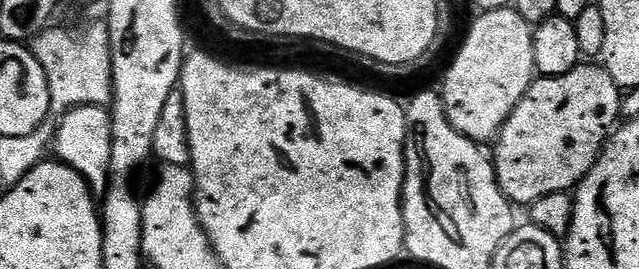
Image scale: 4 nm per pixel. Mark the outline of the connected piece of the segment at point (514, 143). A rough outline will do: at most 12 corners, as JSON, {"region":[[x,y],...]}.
{"region":[[601,64],[538,77],[491,154],[528,208],[591,172],[622,117]]}

